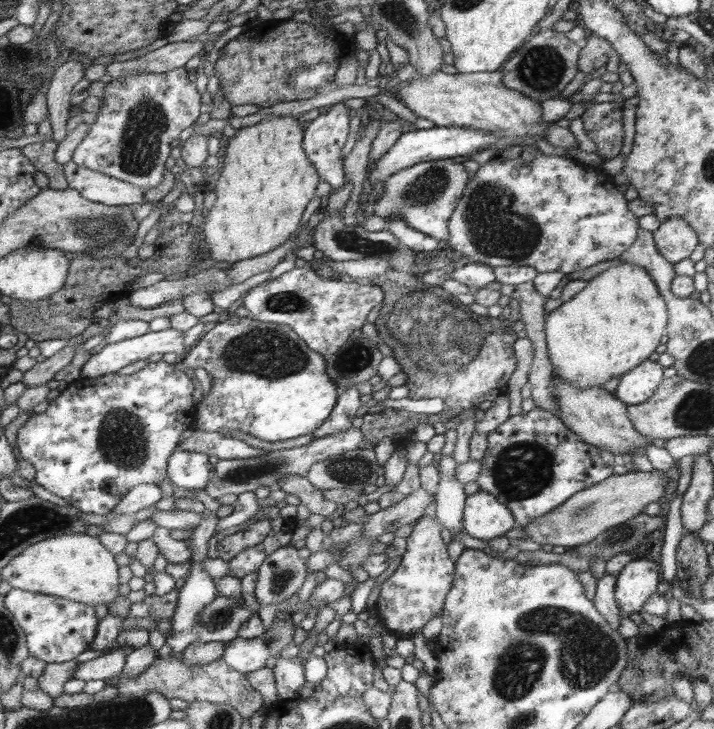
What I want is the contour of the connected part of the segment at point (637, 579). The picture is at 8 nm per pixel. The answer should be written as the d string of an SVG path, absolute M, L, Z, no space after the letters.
M653 560L630 561L616 576L615 599L622 612L641 612L660 584L660 566Z

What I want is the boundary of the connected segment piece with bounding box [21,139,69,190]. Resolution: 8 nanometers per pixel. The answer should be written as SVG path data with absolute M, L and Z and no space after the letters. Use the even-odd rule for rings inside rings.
M52 139L28 144L22 147L21 150L33 161L36 170L43 172L48 177L50 189L66 190L69 184L63 174L62 165L57 164L58 162L54 158L54 153L56 153L56 149L58 148L57 144L58 142Z

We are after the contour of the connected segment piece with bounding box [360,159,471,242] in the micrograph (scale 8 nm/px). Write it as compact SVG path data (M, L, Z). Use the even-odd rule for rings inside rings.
M438 159L419 163L386 179L384 195L381 198L371 195L360 214L362 218L376 215L387 219L392 215L402 215L410 227L446 242L448 219L465 194L470 179L471 174L463 159Z

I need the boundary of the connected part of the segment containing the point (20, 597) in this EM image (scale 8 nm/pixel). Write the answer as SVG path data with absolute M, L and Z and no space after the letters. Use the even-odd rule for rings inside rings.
M12 587L4 595L4 606L24 629L29 654L46 663L76 658L90 649L96 636L98 616L89 604Z

